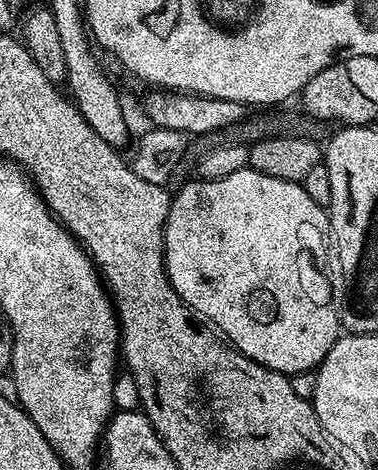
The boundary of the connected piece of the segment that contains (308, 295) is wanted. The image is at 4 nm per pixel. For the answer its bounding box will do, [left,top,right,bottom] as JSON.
[164,169,340,376]

